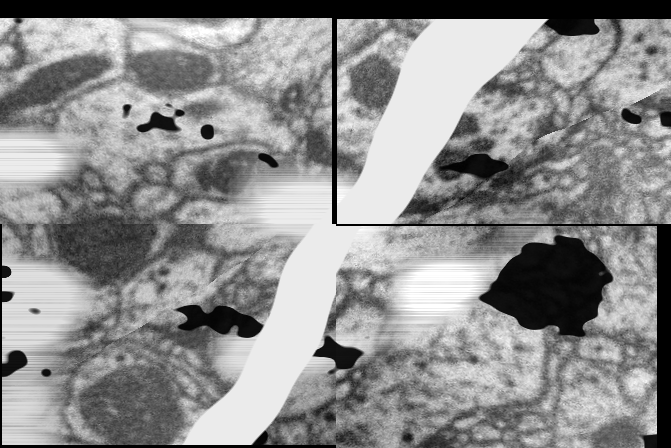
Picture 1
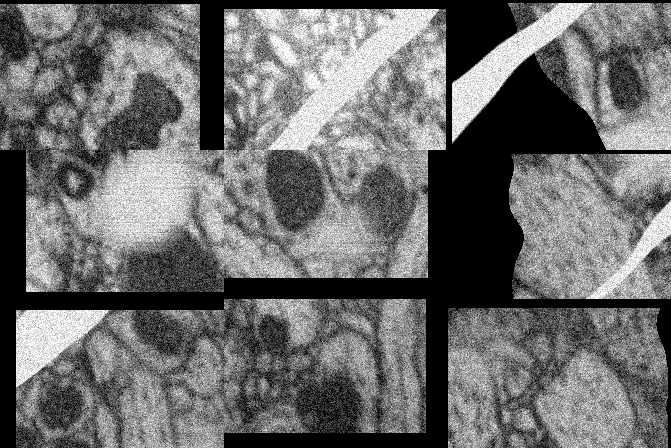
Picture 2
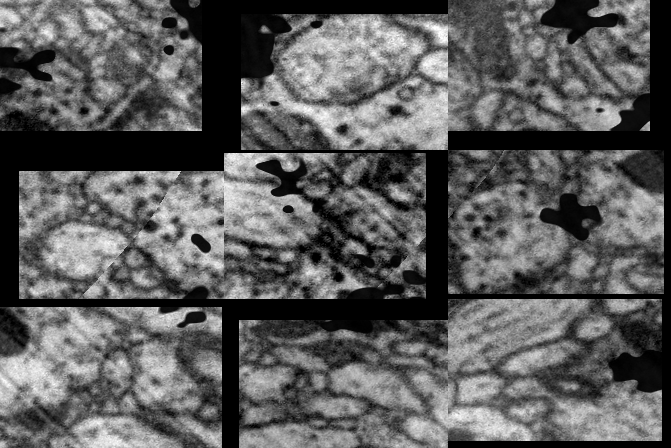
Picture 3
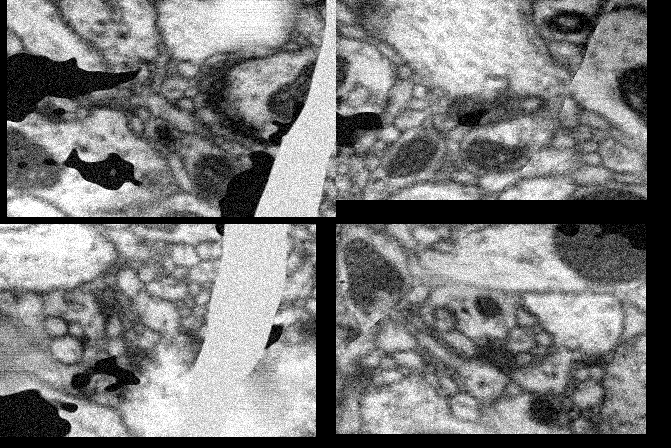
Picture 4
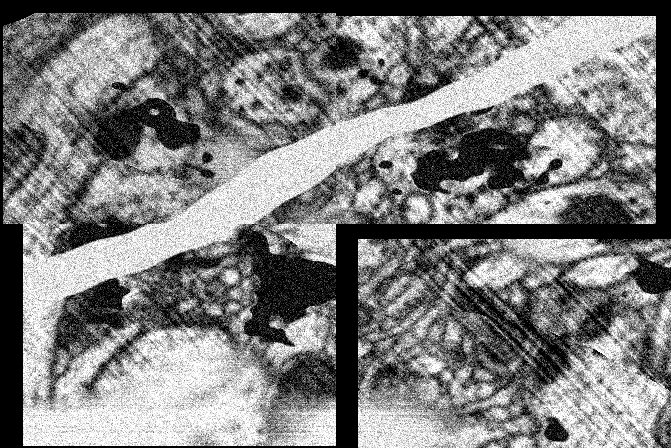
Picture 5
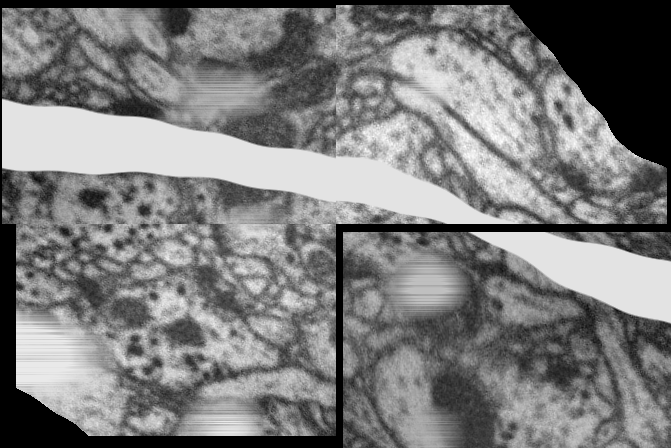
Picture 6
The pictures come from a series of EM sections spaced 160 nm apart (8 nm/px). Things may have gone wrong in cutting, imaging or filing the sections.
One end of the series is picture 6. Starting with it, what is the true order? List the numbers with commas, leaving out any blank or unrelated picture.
6, 3, 5, 4, 2, 1

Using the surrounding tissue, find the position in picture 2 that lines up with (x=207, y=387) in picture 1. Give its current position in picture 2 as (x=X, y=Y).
(x=290, y=326)

